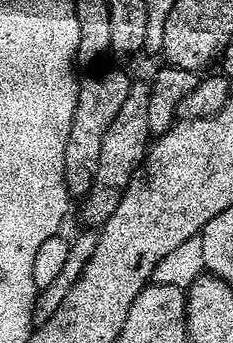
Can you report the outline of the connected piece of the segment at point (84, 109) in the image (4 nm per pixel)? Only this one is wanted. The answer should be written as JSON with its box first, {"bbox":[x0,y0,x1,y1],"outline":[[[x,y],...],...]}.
{"bbox":[64,71,132,197],"outline":[[[106,71],[103,75],[90,75],[78,84],[76,97],[76,113],[72,113],[72,129],[68,129],[68,145],[64,145],[64,181],[71,196],[85,197],[89,195],[96,165],[100,161],[100,145],[104,141],[104,133],[108,133],[108,125],[120,113],[120,105],[128,98],[132,79],[122,71]]]}

